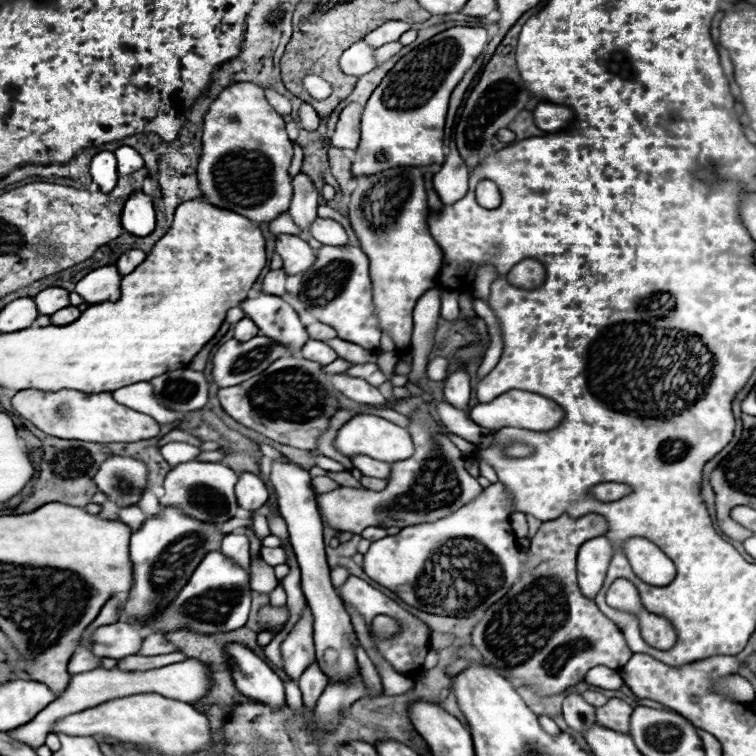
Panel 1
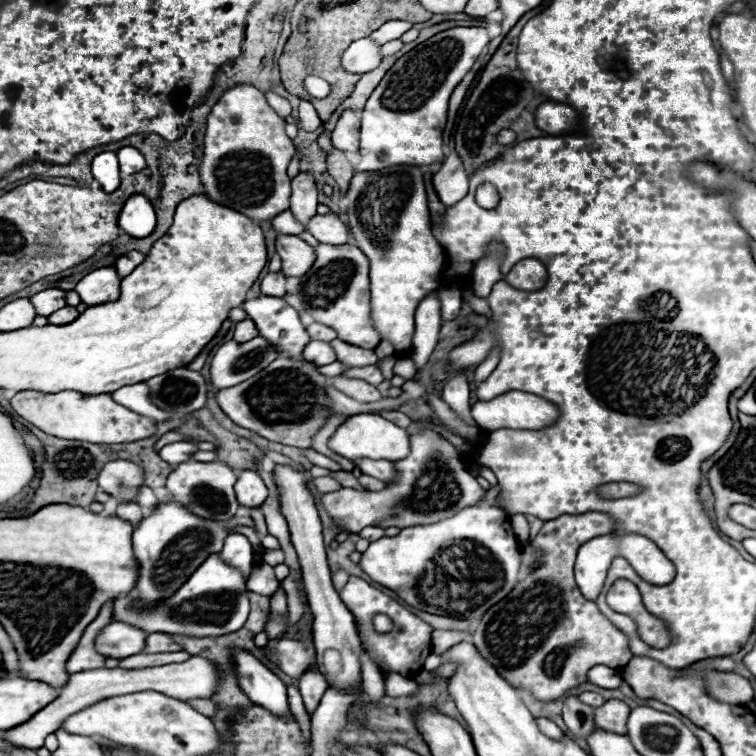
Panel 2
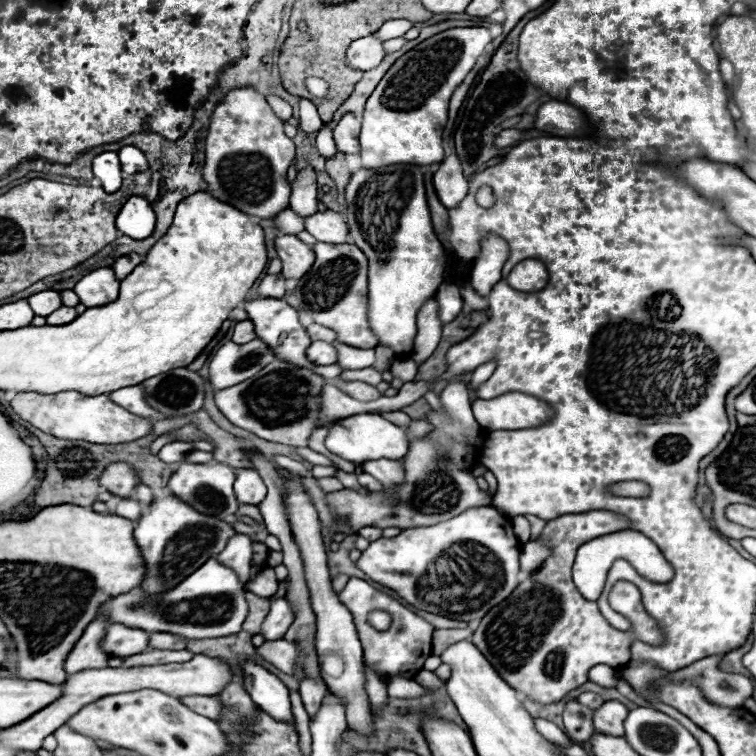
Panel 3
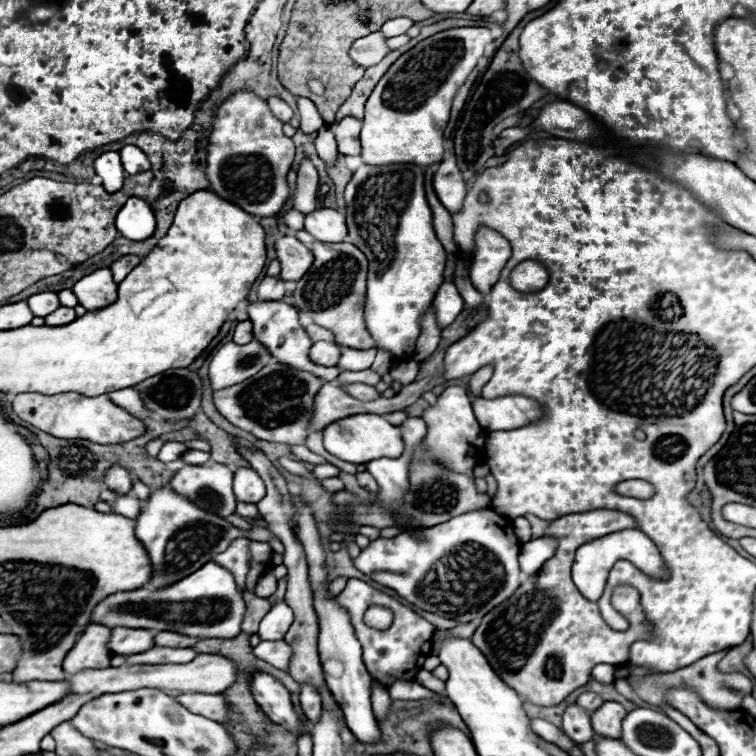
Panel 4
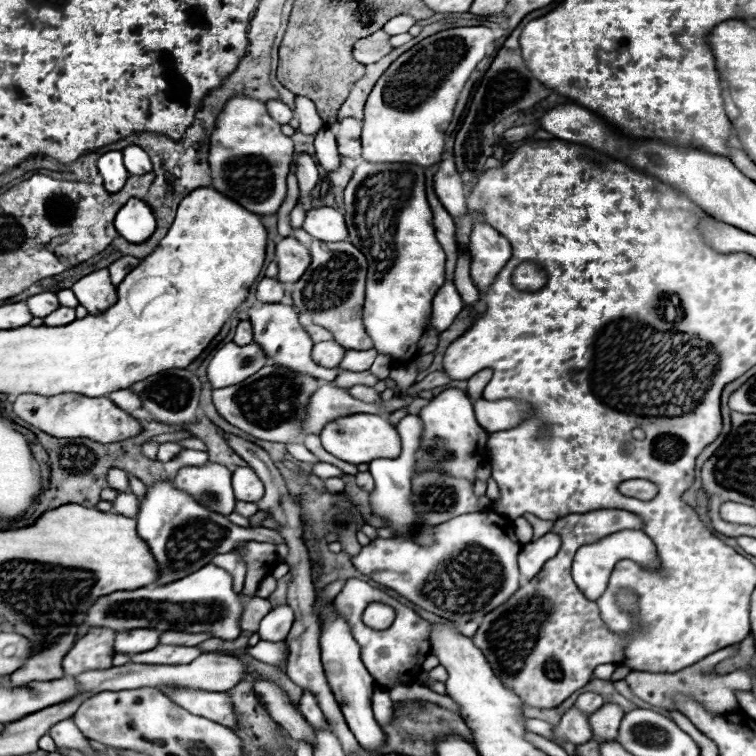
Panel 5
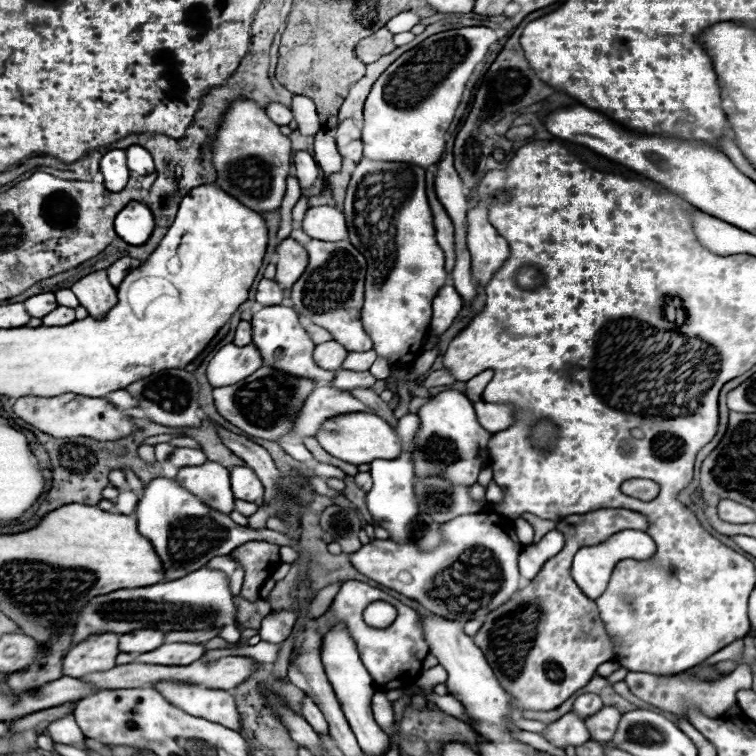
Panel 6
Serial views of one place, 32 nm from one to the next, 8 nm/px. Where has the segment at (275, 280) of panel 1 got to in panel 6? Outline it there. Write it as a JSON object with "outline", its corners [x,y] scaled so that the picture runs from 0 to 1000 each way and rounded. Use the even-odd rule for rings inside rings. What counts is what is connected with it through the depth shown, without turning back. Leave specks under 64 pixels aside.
{"outline":[[[344,370],[341,389],[339,389],[339,399],[344,405],[373,402],[373,394],[376,394],[376,381],[370,376],[365,376],[362,370]]]}

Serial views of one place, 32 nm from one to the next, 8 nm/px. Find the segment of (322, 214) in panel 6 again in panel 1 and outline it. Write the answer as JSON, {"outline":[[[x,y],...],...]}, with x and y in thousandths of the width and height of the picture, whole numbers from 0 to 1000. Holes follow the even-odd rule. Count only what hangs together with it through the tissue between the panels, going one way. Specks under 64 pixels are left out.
{"outline":[[[418,288],[410,296],[410,307],[423,323],[455,325],[460,320],[460,310],[458,310],[455,299],[439,288]]]}

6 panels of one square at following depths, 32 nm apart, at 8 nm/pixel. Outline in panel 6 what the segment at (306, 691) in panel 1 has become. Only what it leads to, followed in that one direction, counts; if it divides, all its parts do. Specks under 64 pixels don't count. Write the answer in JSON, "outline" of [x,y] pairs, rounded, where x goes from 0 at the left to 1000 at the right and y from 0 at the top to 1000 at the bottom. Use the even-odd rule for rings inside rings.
{"outline":[[[405,923],[405,926],[402,926],[399,947],[405,950],[405,955],[407,955],[407,958],[421,968],[421,971],[434,971],[434,955],[429,952],[426,942],[421,939],[421,934],[418,934],[410,923]]]}

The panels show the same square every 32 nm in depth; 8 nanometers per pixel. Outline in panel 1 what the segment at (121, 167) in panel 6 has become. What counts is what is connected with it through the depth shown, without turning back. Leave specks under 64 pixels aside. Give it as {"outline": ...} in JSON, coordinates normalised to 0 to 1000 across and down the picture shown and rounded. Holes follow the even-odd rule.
{"outline":[[[151,201],[127,204],[119,217],[119,230],[135,254],[148,254],[156,243],[156,225],[153,225]]]}

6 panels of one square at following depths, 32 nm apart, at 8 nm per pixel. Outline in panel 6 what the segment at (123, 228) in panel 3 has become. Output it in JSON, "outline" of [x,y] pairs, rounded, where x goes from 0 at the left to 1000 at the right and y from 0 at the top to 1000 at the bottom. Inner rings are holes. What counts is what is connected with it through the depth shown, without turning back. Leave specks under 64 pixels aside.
{"outline":[[[172,267],[156,280],[151,291],[151,304],[167,323],[190,323],[204,304],[204,288],[196,272],[185,267]]]}

